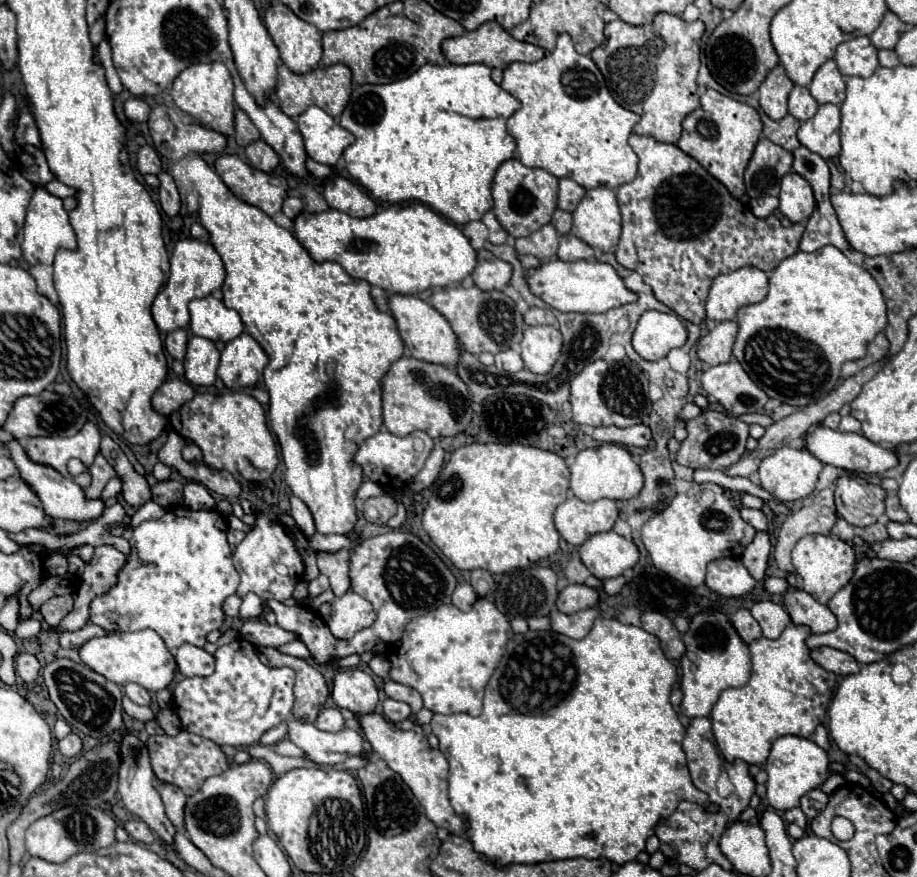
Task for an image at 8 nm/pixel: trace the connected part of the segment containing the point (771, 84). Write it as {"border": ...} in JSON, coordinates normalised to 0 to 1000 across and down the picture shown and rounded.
{"border":[[[848,72],[835,88],[835,92],[829,97],[827,106],[829,106],[829,122],[833,124],[833,129],[848,138],[853,136],[855,131],[859,131],[859,124],[857,124],[857,115],[859,115],[859,108],[864,104],[866,95],[859,90],[855,76]]]}

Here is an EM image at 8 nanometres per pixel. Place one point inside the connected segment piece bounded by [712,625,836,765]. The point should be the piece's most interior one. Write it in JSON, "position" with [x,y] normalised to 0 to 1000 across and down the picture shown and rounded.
{"position":[859,790]}

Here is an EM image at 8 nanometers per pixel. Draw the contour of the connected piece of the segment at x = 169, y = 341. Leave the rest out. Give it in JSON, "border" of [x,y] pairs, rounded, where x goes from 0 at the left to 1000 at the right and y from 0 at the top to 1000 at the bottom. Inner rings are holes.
{"border":[[[203,375],[188,377],[188,380],[183,380],[181,387],[179,387],[181,400],[183,400],[190,409],[194,409],[194,412],[198,412],[201,405],[203,405],[203,391],[205,391],[205,377],[203,377]]]}

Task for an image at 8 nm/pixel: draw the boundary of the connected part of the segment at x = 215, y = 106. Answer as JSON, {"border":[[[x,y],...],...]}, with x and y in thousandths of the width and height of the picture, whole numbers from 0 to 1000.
{"border":[[[216,72],[201,79],[188,95],[190,117],[205,131],[209,131],[218,143],[233,147],[246,156],[255,154],[255,95],[251,81],[244,72]]]}

